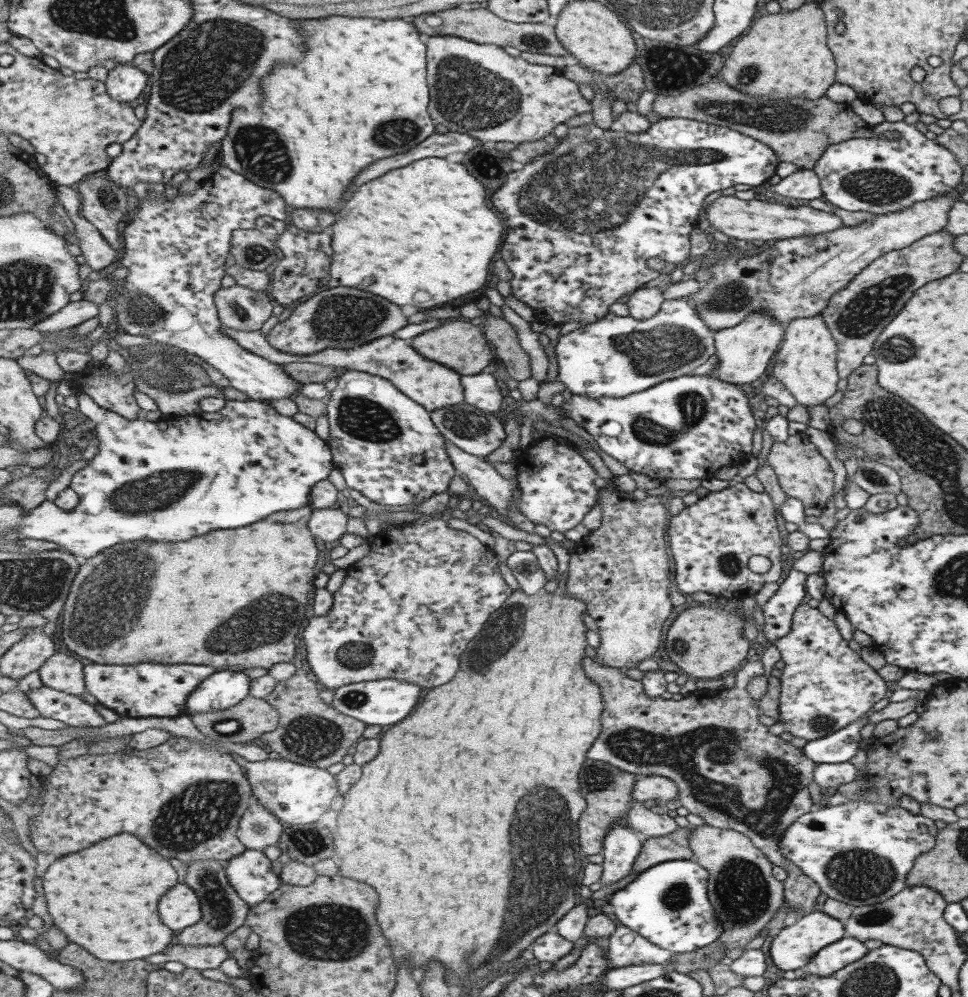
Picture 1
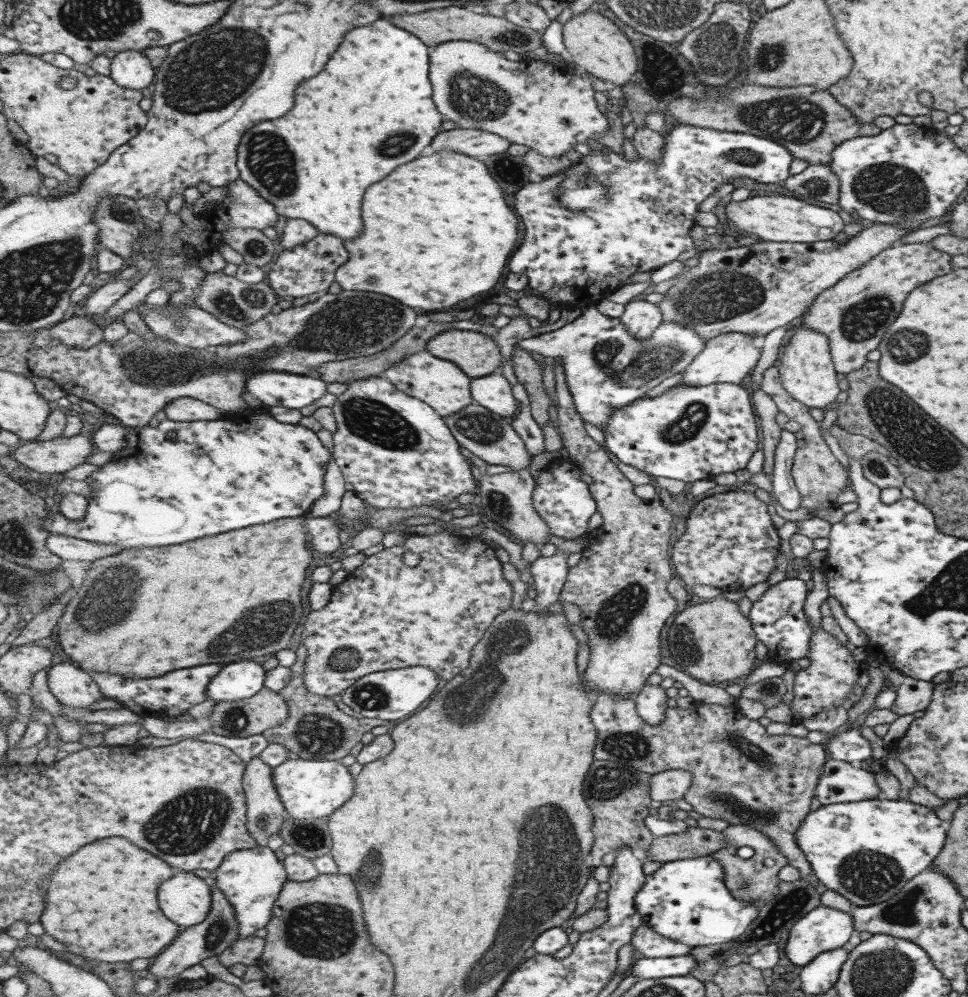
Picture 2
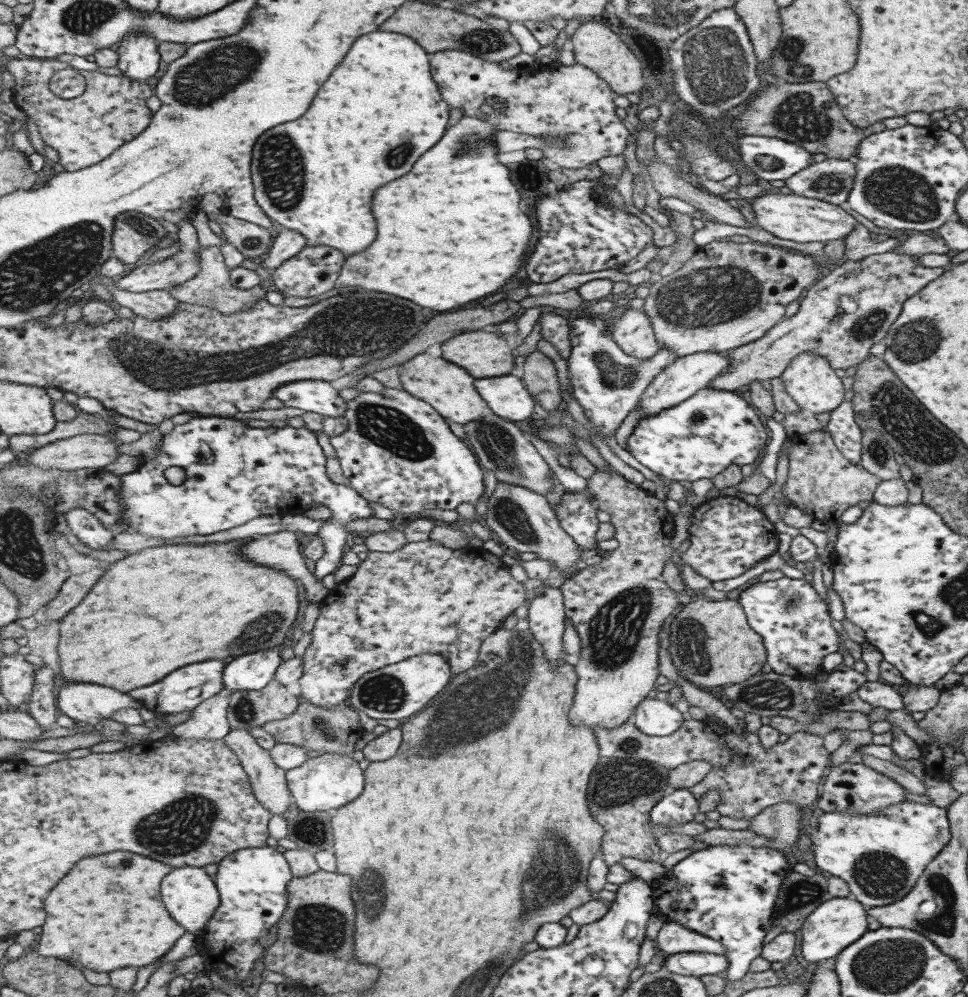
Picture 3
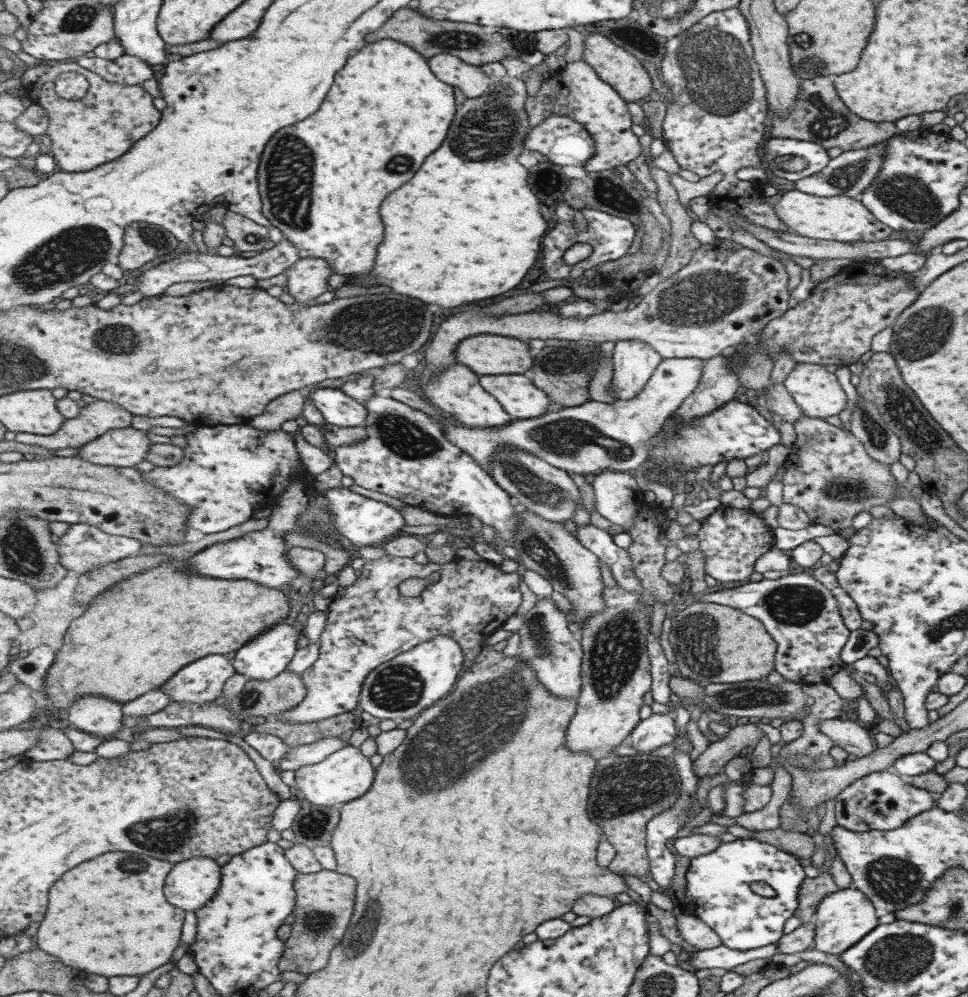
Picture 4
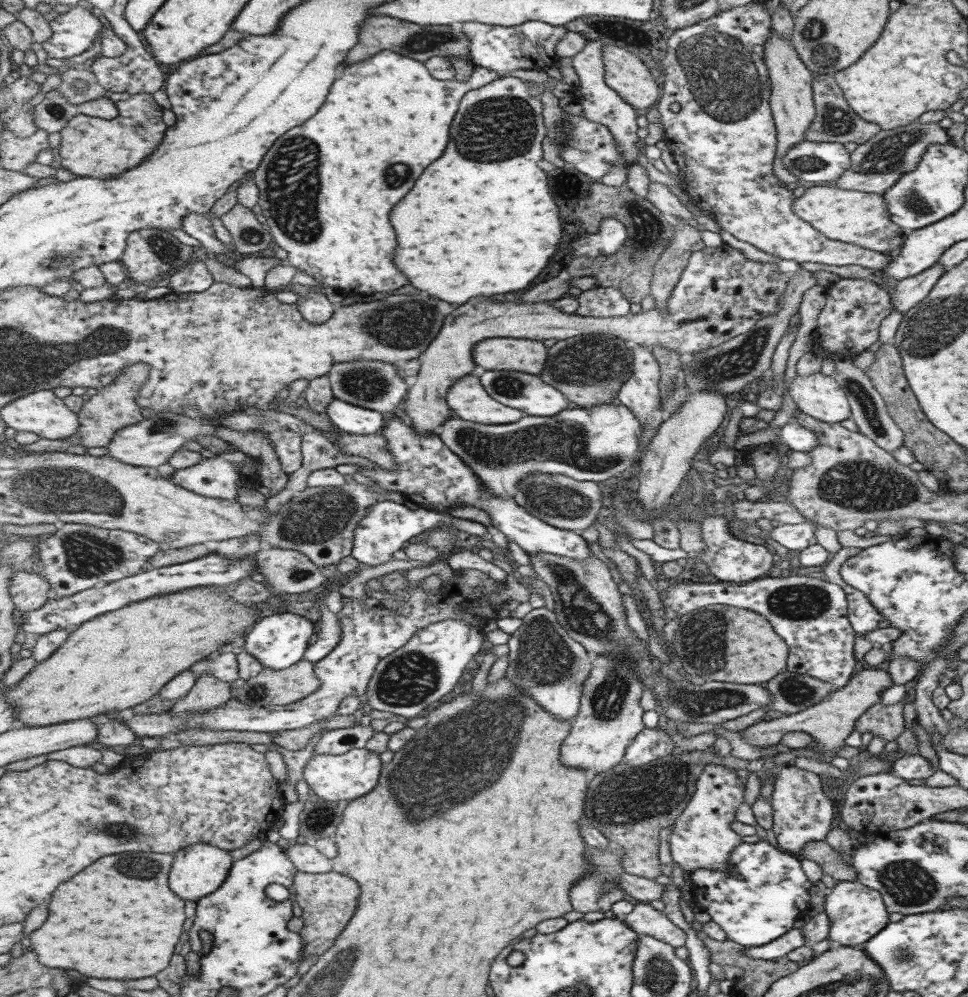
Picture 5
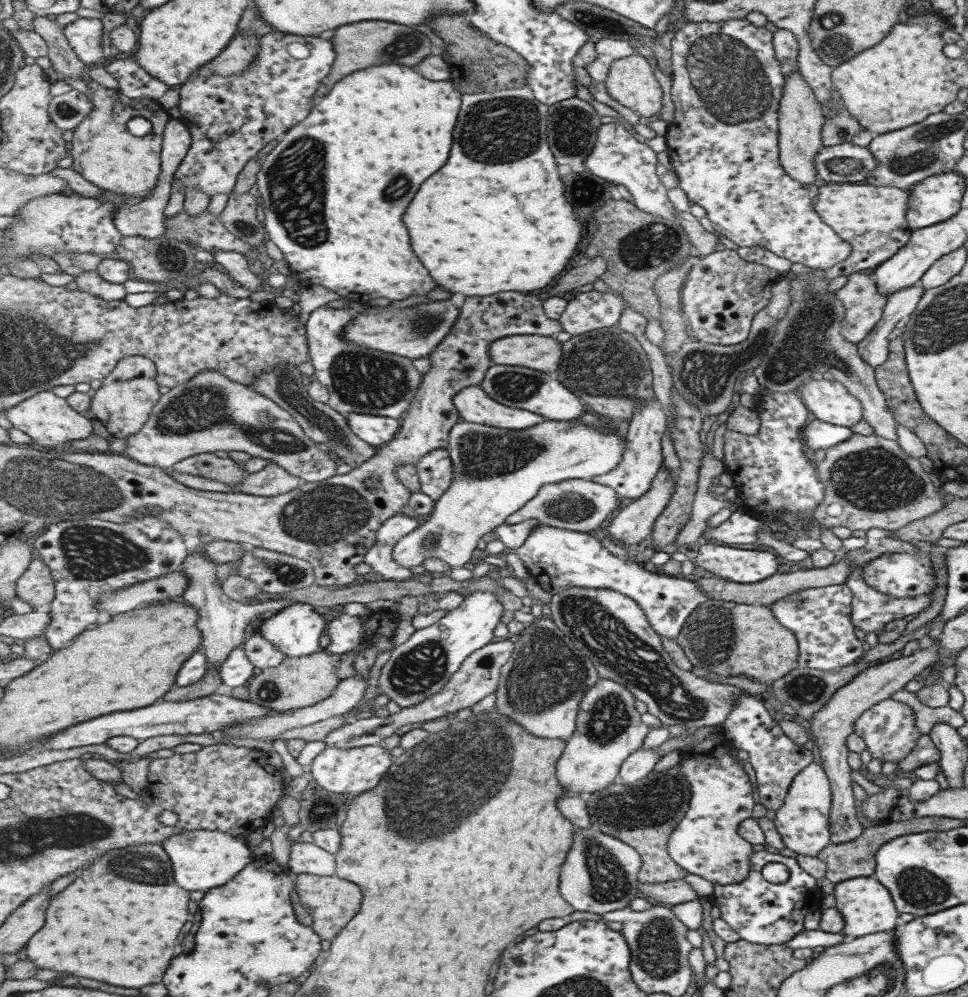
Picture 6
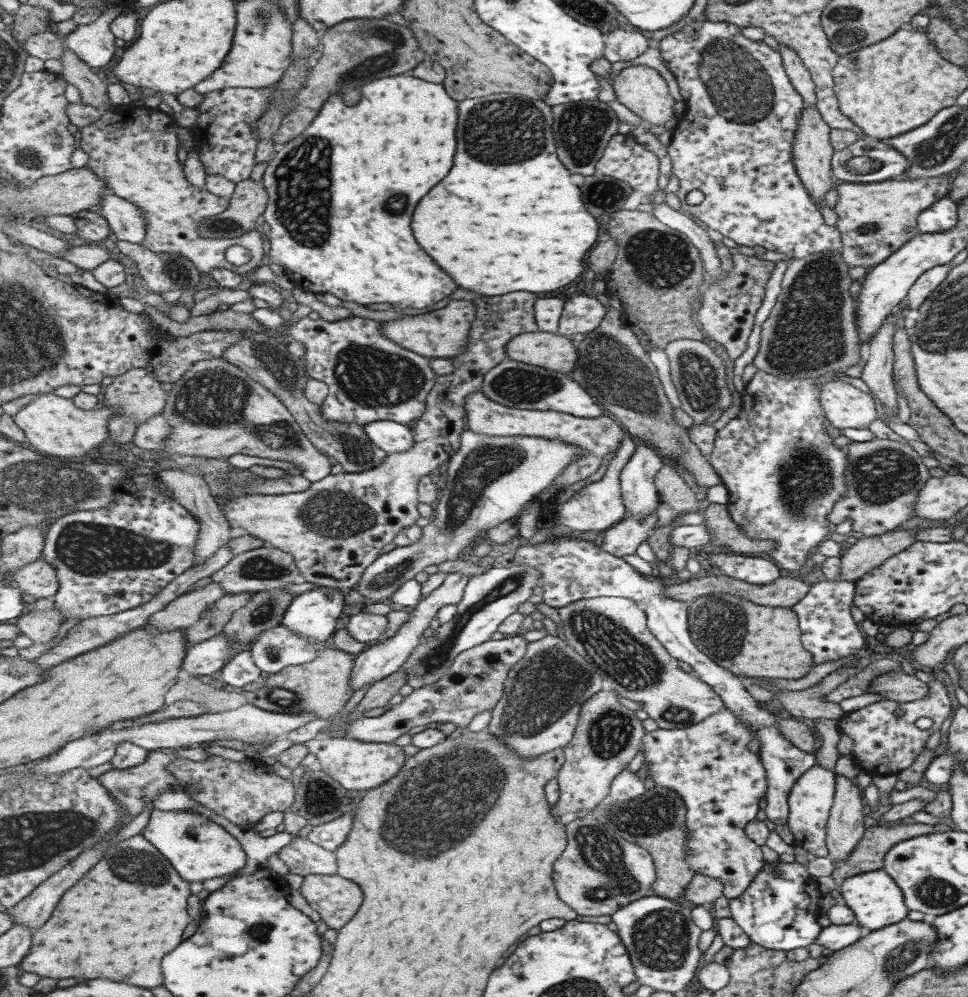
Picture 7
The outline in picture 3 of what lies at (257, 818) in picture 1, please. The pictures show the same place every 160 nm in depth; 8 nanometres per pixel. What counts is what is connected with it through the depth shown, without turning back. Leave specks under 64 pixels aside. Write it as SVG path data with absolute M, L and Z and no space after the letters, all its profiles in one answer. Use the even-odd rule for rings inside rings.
M232 730L224 739L242 760L242 765L246 768L251 784L253 784L255 796L258 797L262 805L273 815L287 812L287 808L294 800L288 787L286 770L274 763L270 750L261 748L250 730Z

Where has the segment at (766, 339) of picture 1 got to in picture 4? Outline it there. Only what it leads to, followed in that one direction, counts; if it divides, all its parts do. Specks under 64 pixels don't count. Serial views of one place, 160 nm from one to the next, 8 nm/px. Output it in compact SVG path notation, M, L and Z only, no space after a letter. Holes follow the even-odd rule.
M695 357L662 359L632 399L617 398L612 404L589 401L538 418L517 419L499 428L474 428L463 426L459 422L450 424L415 393L398 386L389 388L389 391L390 397L395 400L439 418L445 426L447 440L459 446L469 456L475 457L488 473L494 467L494 460L498 458L499 452L506 451L507 448L521 448L523 452L535 454L565 472L591 479L603 470L635 470L647 460L650 440L658 435L665 420L677 411L682 400L695 390L702 373L701 362L703 359Z

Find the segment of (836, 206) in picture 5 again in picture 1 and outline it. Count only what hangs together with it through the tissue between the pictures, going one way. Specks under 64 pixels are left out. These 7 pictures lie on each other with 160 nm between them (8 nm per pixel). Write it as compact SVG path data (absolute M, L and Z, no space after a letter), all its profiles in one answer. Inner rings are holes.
M721 195L717 197L709 208L705 208L705 218L709 226L719 230L736 244L747 245L751 240L762 240L772 243L776 240L790 239L800 236L822 235L834 231L842 225L841 219L835 214L815 210L810 205L785 206L775 203L773 200L766 200L756 197L751 200L740 200L733 195Z

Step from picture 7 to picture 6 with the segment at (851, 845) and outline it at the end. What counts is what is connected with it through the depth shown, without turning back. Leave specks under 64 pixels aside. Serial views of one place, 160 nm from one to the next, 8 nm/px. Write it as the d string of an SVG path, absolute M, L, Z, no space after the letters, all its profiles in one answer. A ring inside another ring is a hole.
M938 637L933 640L933 645L920 651L915 651L909 656L897 659L884 660L879 664L865 664L865 668L858 672L847 684L837 690L825 706L820 706L810 718L809 730L813 734L814 746L819 754L819 764L823 767L831 791L830 811L828 814L828 831L831 844L848 843L857 838L863 830L865 822L860 819L858 807L855 807L855 798L851 791L850 769L846 763L847 747L846 738L854 732L854 720L868 708L879 701L888 700L891 695L902 690L907 681L920 677L938 661Z

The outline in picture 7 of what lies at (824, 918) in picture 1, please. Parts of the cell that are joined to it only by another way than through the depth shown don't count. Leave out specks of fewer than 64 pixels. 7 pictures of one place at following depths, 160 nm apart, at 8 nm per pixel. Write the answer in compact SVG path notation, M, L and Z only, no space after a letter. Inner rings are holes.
M875 869L869 872L859 873L841 881L837 884L838 892L841 894L844 906L854 912L855 924L869 931L878 931L889 924L896 924L907 918L907 907L903 905L903 893L899 891L894 880L883 872Z

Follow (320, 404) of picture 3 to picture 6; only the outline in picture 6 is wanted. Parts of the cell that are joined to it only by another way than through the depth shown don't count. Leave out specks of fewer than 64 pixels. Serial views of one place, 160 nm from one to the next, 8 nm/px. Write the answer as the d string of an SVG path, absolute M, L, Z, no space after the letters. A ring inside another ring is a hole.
M345 413L344 416L355 434L375 448L383 448L393 442L402 426L399 420L387 416L371 416L365 413Z

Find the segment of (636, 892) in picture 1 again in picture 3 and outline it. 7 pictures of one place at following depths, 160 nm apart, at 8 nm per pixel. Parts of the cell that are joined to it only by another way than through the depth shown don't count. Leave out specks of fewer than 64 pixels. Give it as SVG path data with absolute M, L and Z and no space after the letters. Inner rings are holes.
M711 845L707 846L704 849L696 850L690 853L688 856L679 860L675 863L670 870L666 873L666 876L663 876L659 879L658 882L652 882L651 888L655 889L655 894L651 894L651 900L656 907L656 917L662 922L667 923L668 921L675 922L683 927L689 928L689 930L707 936L720 942L725 947L725 957L729 962L727 966L726 977L724 980L734 981L740 979L745 973L748 972L749 963L754 958L757 958L761 954L762 946L761 940L767 934L769 930L773 927L773 917L771 917L771 911L775 911L775 898L777 898L777 892L779 892L779 883L785 874L790 873L792 866L785 861L786 858L781 853L771 849L769 846L755 847L753 845Z

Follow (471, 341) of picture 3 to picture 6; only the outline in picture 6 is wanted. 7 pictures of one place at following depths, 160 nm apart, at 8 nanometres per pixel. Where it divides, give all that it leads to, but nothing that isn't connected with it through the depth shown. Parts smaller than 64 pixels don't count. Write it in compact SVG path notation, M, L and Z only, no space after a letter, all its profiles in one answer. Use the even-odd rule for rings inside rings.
M517 335L496 340L490 348L494 365L523 366L555 373L563 360L562 343L550 336Z

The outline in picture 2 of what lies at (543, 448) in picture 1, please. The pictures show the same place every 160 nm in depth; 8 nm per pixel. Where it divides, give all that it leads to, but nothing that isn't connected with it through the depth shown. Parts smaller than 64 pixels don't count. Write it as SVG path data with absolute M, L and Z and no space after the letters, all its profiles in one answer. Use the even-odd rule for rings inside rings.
M563 452L563 457L554 459L538 478L538 488L534 492L534 504L552 534L564 539L586 537L591 517L597 512L596 500L590 492L590 485L581 480L584 472L580 464L574 464Z

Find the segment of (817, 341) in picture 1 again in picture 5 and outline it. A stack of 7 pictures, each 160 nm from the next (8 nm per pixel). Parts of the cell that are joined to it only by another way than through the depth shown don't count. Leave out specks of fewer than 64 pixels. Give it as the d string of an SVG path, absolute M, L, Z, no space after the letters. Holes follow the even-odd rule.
M819 371L808 376L795 375L788 386L788 394L789 398L795 402L797 411L811 416L811 419L823 423L839 423L851 416L846 393L833 376L825 376Z

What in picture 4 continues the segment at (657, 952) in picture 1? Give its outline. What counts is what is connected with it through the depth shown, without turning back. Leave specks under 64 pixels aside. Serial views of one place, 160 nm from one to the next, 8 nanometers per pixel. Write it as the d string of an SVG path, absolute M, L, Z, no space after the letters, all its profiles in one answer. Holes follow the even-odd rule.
M685 914L675 916L675 927L677 927L679 937L689 946L697 948L697 951L715 948L720 945L720 939L717 934L695 916Z

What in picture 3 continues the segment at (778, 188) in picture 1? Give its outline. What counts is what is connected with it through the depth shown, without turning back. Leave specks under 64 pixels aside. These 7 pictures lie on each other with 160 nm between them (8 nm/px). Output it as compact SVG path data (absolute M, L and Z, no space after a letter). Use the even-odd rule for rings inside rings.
M826 157L792 174L783 184L797 196L840 205L846 201L853 177L854 157L843 160Z

